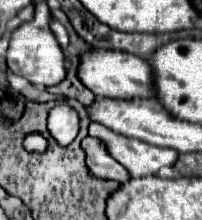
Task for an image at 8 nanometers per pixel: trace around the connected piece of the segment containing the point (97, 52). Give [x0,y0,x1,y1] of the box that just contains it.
[77,49,153,99]

